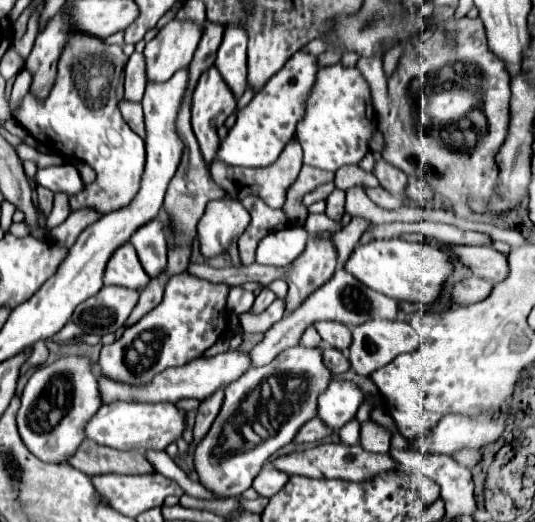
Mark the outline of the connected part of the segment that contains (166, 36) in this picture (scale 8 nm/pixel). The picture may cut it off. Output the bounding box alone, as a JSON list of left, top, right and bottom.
[146,20,204,82]

